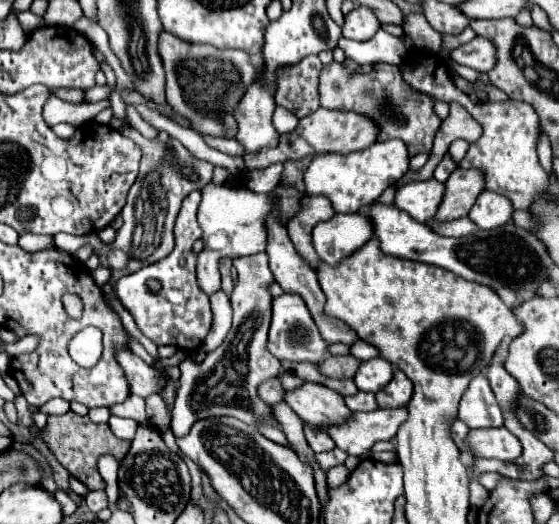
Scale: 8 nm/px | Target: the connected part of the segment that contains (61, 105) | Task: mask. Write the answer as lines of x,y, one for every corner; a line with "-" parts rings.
50,95
50,101
44,105
44,119
50,127
58,123
70,123
74,127
80,127
80,123
92,121
106,107
110,107
108,99
100,103
68,103

